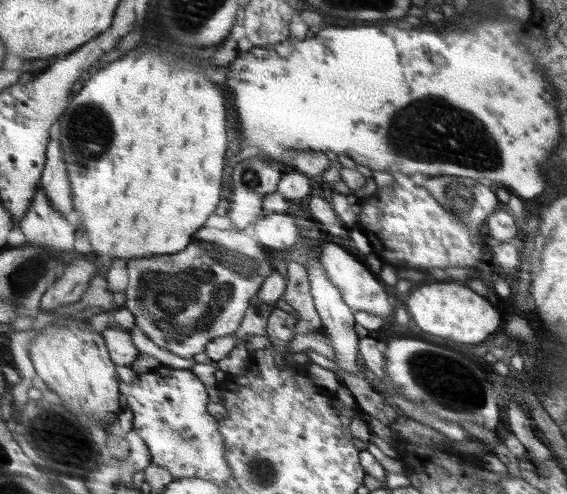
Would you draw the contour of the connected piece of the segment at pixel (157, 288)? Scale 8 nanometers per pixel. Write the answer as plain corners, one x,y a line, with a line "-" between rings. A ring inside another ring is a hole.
204,226
182,252
128,260
127,289
122,299
125,309
134,316
135,331
140,335
145,333
156,345
184,359
192,359
204,352
206,344
213,339
239,332
250,298
257,295
272,269
278,266
268,250
245,230

